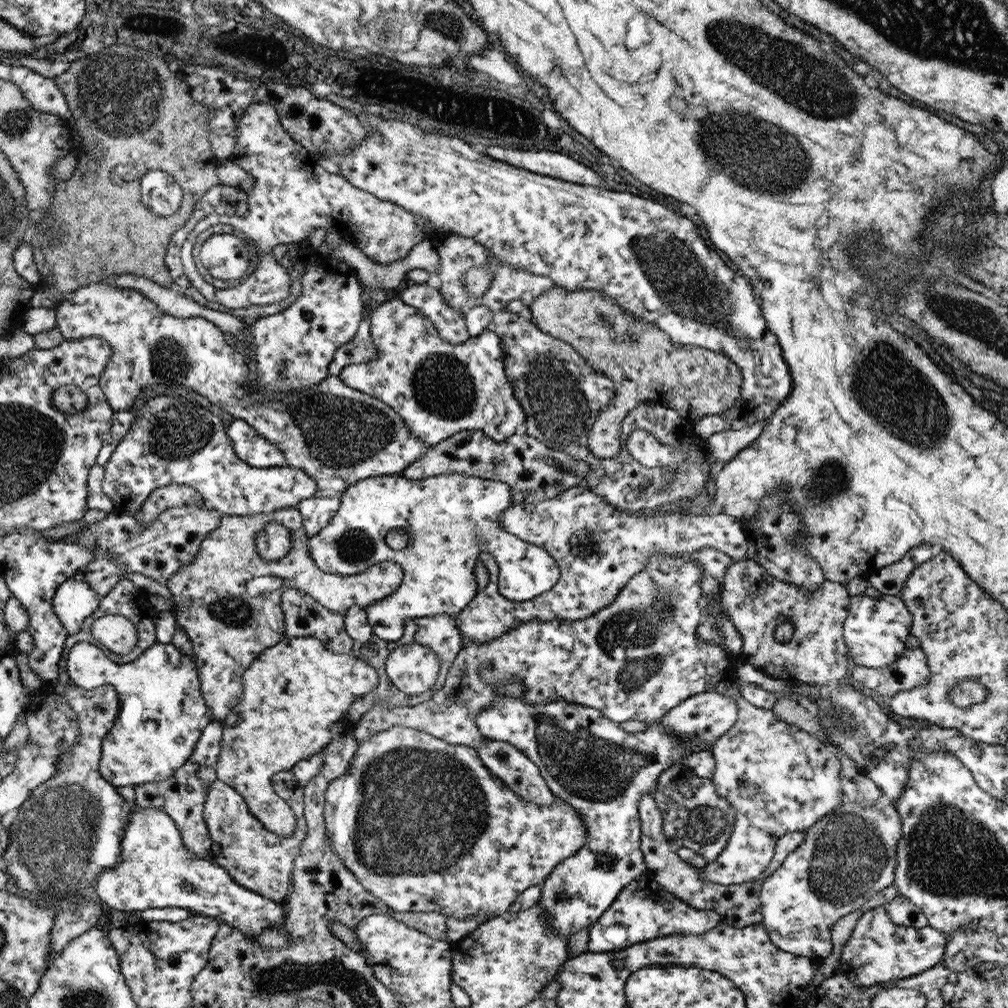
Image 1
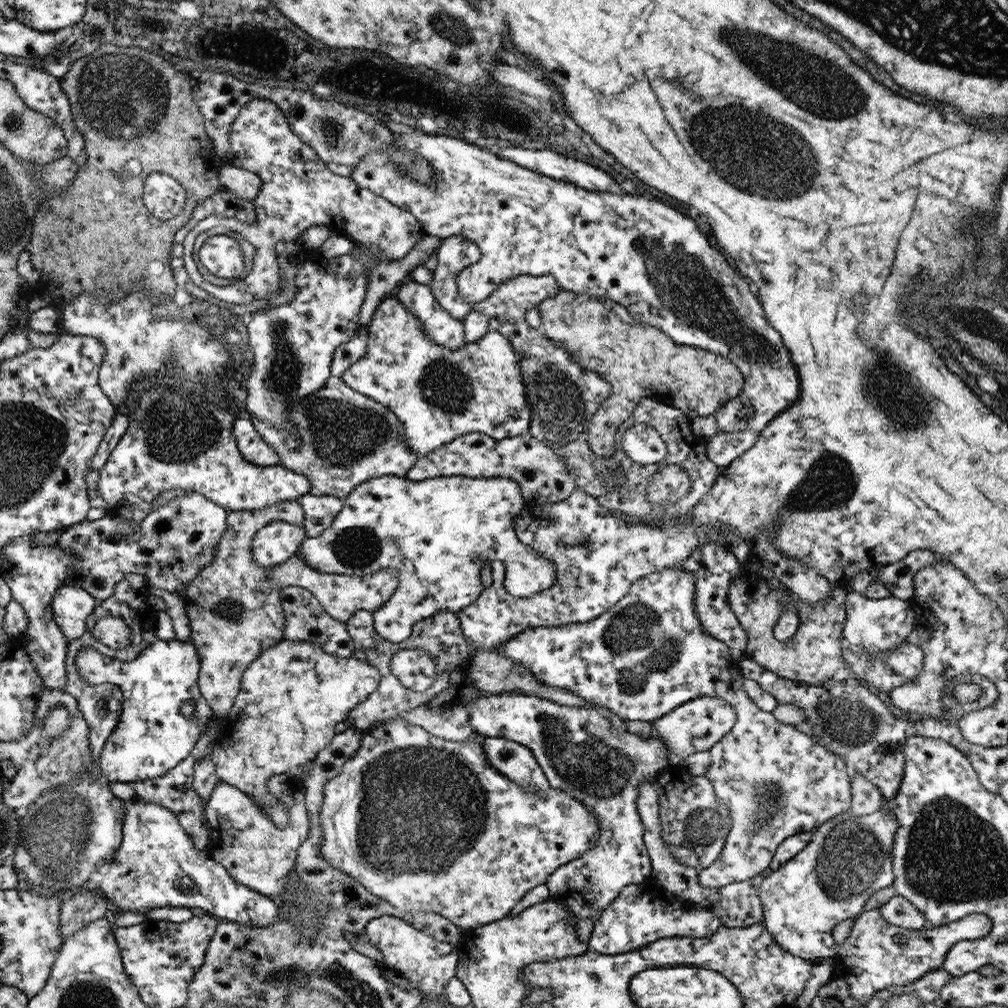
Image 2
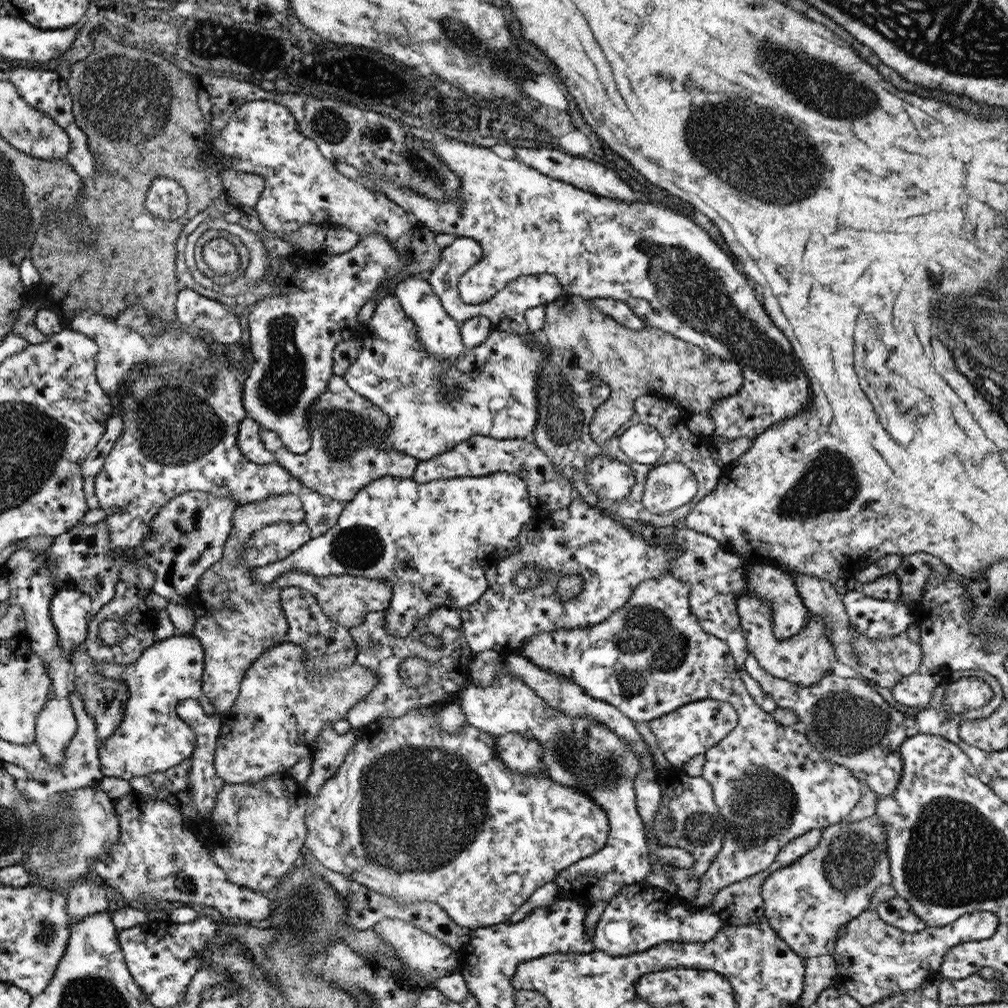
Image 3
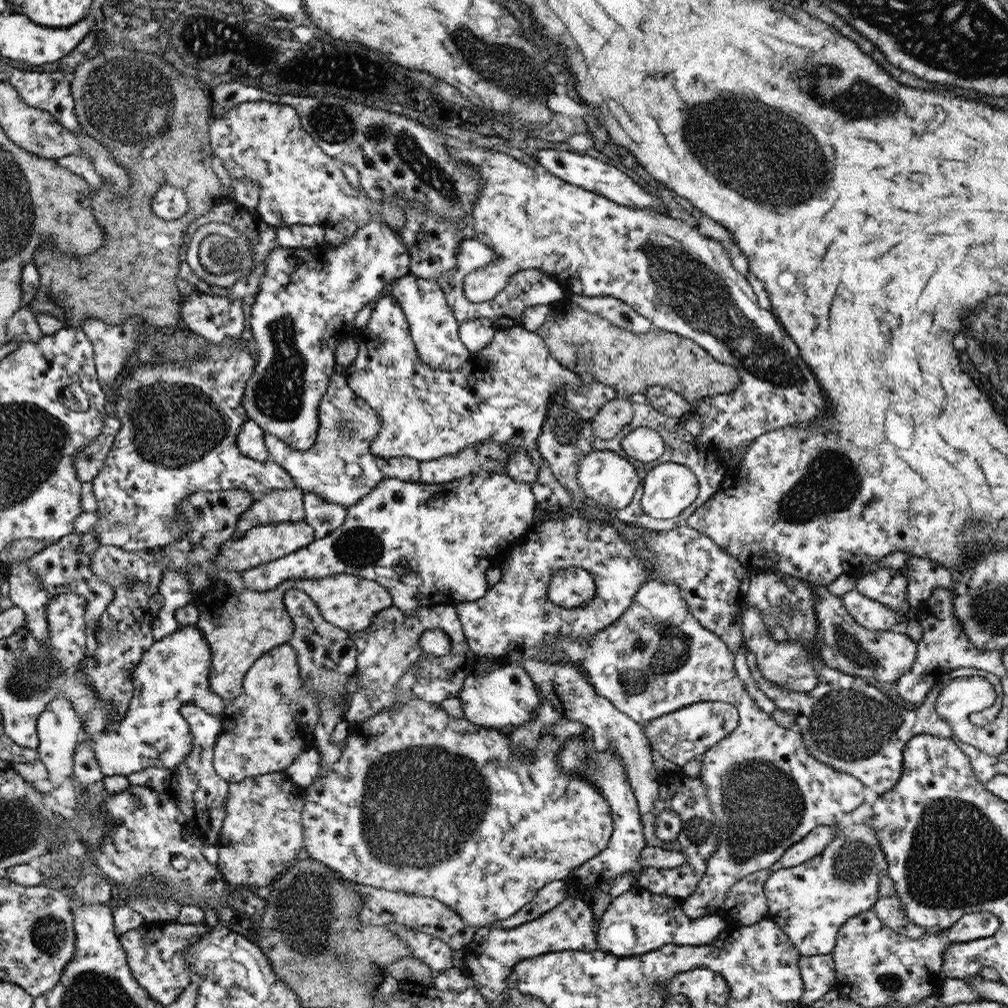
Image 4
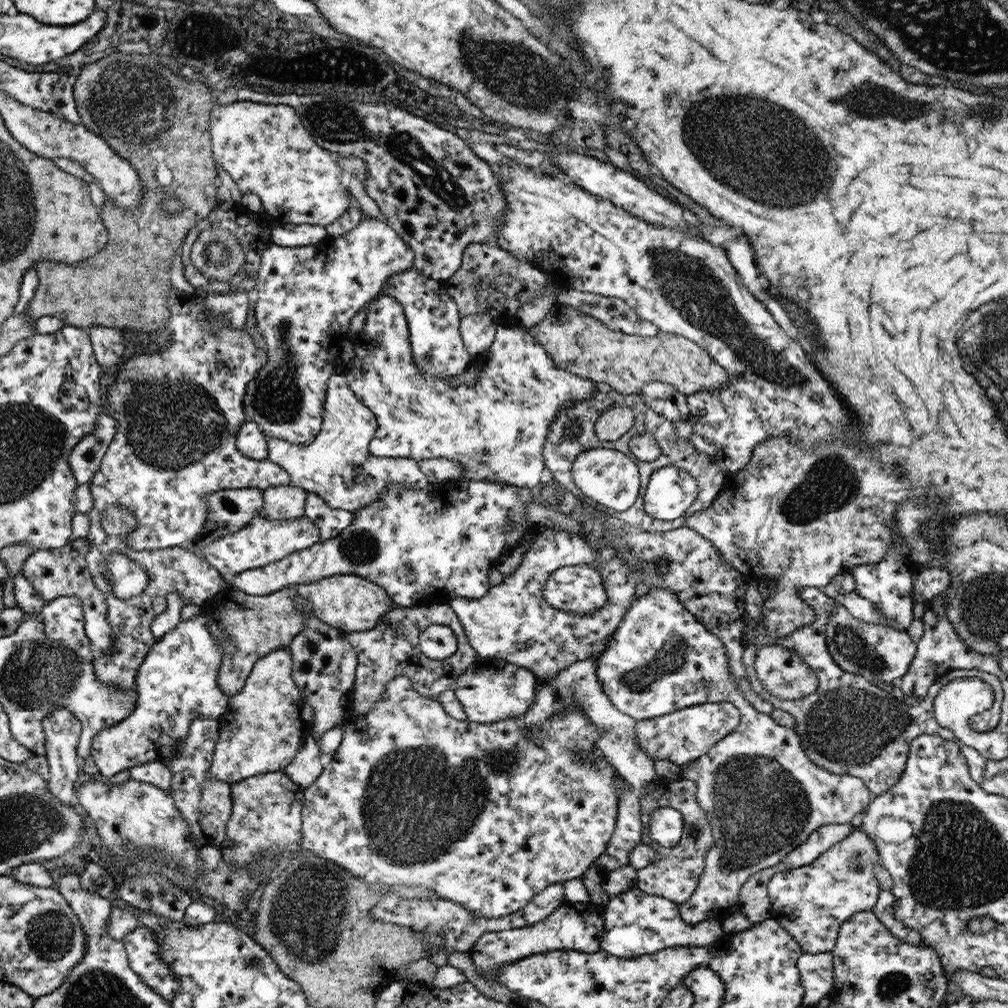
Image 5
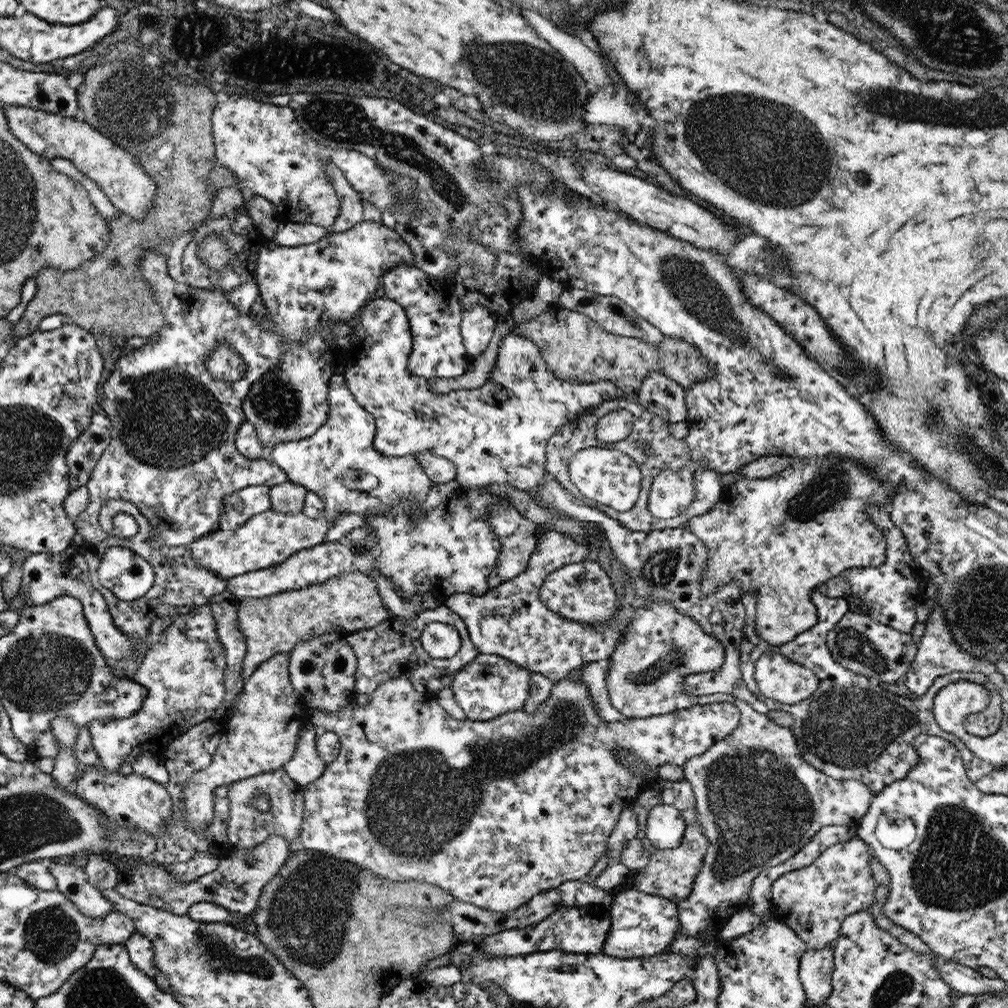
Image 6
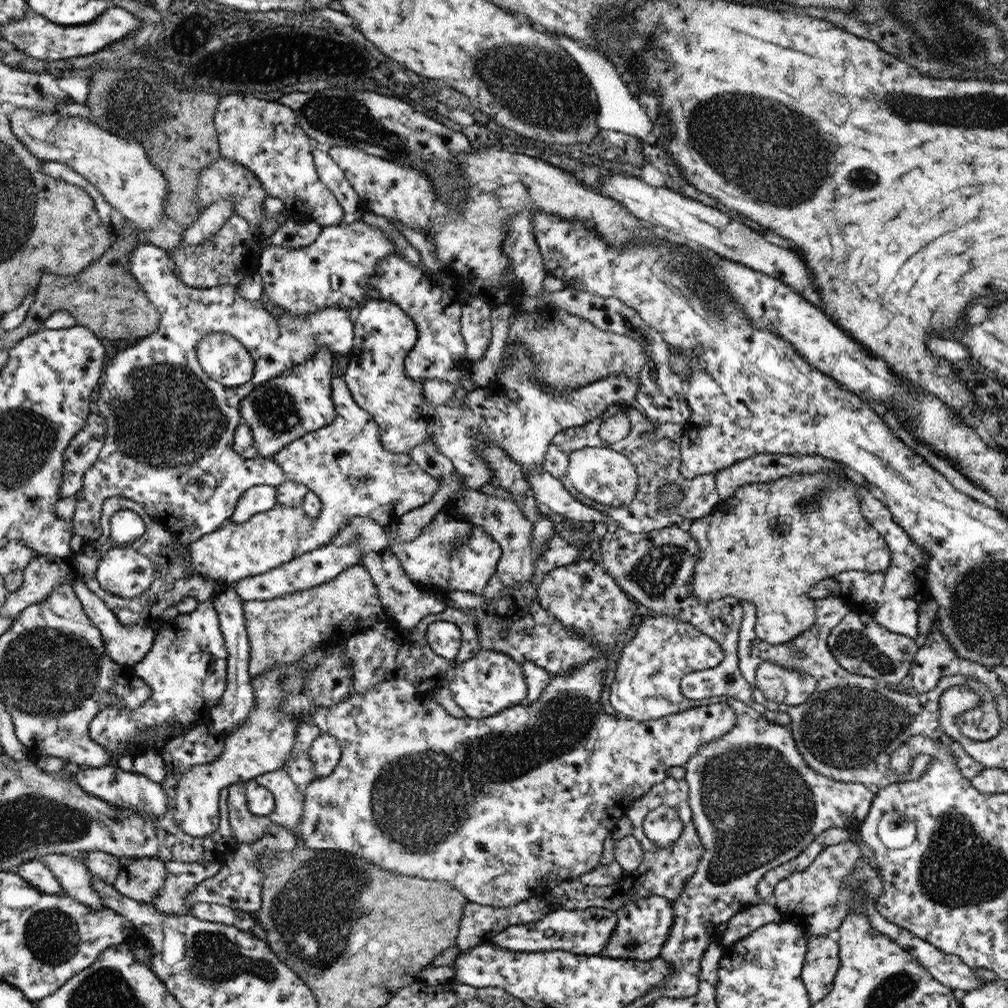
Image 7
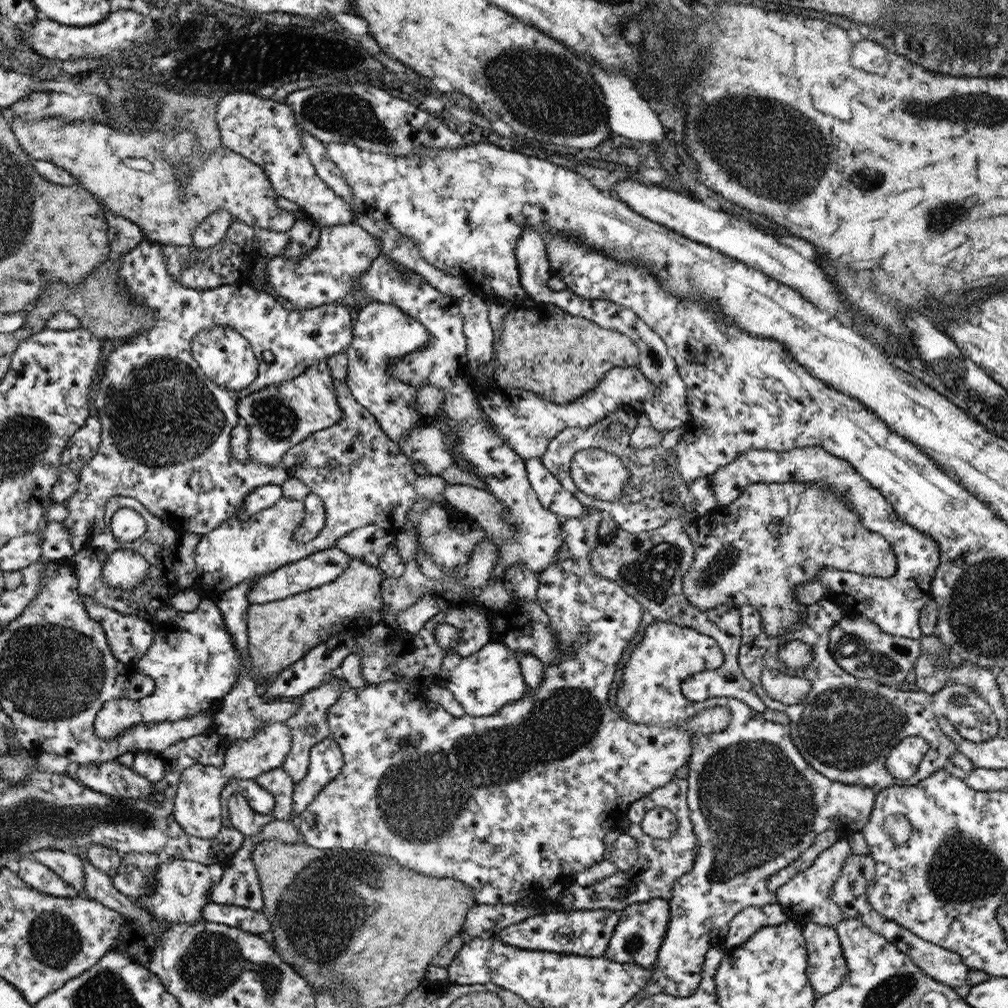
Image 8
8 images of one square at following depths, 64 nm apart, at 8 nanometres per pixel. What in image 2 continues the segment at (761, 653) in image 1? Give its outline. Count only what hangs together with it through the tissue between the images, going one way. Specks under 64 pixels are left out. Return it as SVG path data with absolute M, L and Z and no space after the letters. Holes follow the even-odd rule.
M748 563L741 564L739 576L727 590L727 603L729 609L741 629L745 633L747 656L757 656L757 652L763 654L764 670L771 670L772 674L780 679L789 679L797 683L818 685L827 679L835 676L836 670L843 667L845 662L841 658L841 648L839 640L842 636L842 626L845 620L845 595L847 593L844 584L833 584L829 588L829 600L821 606L809 606L803 604L799 598L795 598L792 593L777 592L769 590L763 582L761 576L755 574L747 567ZM787 605L793 605L799 613L799 626L787 642L777 641L772 635L772 628L781 609Z

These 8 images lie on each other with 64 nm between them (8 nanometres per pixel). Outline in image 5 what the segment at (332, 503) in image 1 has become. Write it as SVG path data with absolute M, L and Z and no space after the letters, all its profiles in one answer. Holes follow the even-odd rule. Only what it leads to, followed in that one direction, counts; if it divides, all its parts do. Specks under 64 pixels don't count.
M312 493L306 494L303 516L319 527L319 536L322 538L337 536L348 521L348 512L329 508L319 496Z

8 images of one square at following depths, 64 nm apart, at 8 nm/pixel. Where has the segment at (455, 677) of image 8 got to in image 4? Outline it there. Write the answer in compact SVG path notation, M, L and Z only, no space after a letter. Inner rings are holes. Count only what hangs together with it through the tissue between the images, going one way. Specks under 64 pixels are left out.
M505 661L491 663L491 667L483 673L467 673L456 699L460 702L465 720L477 726L497 730L501 727L512 730L521 726L521 723L533 717L535 709L541 703L541 697L525 669Z

